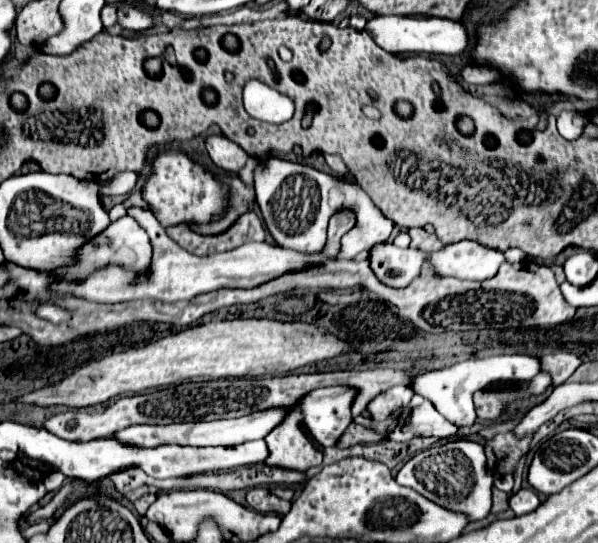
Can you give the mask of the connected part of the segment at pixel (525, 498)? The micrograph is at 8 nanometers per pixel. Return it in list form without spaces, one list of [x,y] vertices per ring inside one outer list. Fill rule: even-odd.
[[[520,490],[520,492],[510,496],[510,508],[514,510],[516,516],[528,514],[528,512],[536,510],[538,506],[540,506],[540,500],[538,500],[534,490]]]

